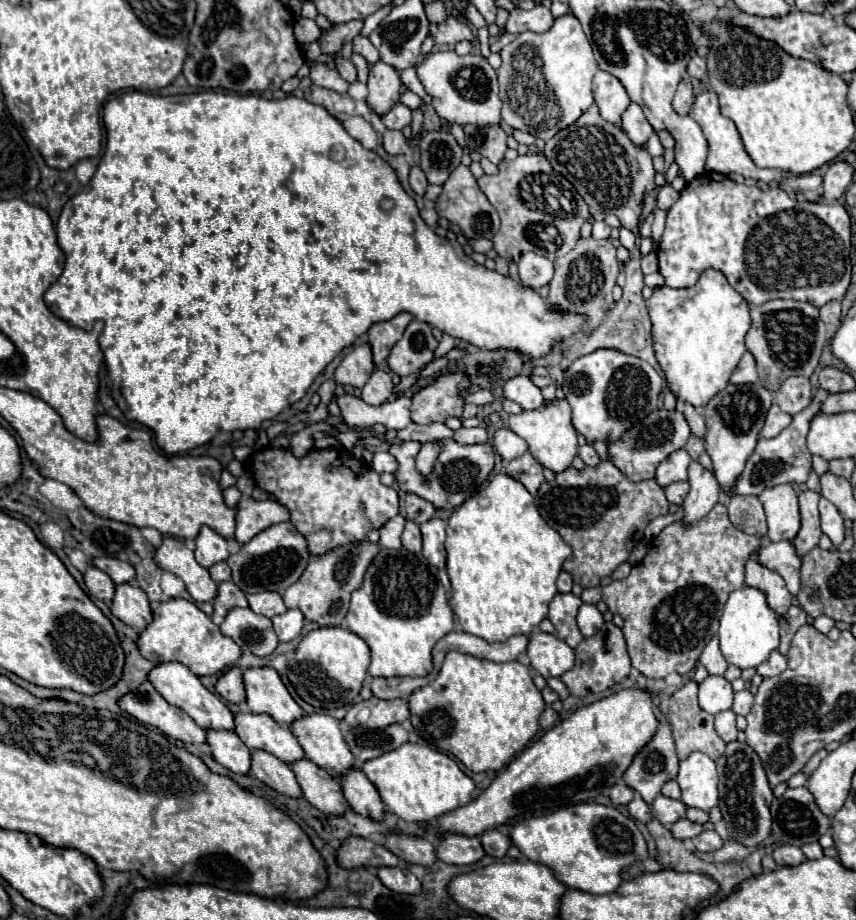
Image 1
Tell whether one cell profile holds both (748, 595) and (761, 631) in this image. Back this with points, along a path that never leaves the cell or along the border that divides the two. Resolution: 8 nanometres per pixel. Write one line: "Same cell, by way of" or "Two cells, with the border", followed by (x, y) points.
Same cell, by way of (752, 613)

